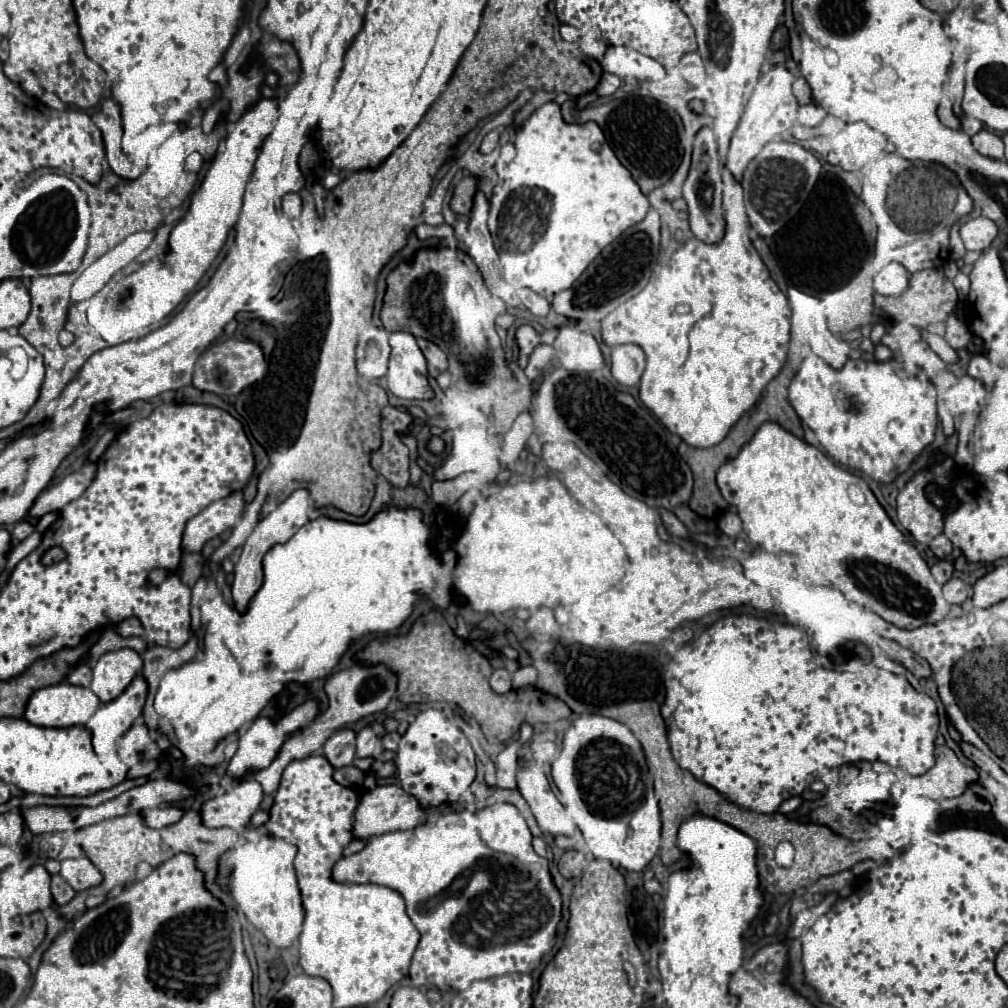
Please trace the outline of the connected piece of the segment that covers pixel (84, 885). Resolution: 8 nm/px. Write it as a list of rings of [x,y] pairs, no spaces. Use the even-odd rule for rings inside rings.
[[[80,856],[80,858],[74,858],[74,860],[64,860],[64,862],[62,862],[60,876],[62,876],[76,892],[94,888],[94,886],[98,886],[98,884],[104,880],[102,872],[100,872],[86,856]]]

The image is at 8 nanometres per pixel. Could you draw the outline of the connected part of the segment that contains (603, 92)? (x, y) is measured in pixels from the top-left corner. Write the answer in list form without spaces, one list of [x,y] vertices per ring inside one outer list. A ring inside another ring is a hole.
[[[604,74],[600,84],[596,86],[596,94],[598,96],[610,96],[618,90],[618,86],[620,86],[620,78],[616,78],[614,74]]]

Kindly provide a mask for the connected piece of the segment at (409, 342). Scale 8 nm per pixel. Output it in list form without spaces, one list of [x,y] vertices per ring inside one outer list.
[[[394,332],[390,334],[390,346],[388,390],[406,400],[432,400],[434,390],[428,384],[428,364],[416,338],[408,332]]]

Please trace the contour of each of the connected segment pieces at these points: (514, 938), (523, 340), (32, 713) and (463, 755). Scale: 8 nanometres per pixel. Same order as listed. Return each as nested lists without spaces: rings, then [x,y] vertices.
[[[492,804],[486,806],[482,810],[478,810],[478,814],[474,812],[474,808],[466,808],[466,810],[456,810],[444,816],[438,816],[436,820],[432,820],[430,824],[420,824],[412,830],[404,830],[404,832],[388,832],[382,836],[374,836],[372,840],[366,842],[366,846],[352,854],[352,856],[342,856],[334,866],[332,866],[332,878],[336,882],[348,882],[348,884],[380,884],[386,888],[392,888],[396,892],[402,894],[404,902],[406,902],[406,914],[410,916],[410,920],[414,922],[416,930],[420,932],[420,944],[414,952],[412,964],[410,964],[410,980],[414,986],[436,986],[442,992],[462,992],[466,990],[474,980],[486,980],[492,976],[502,976],[502,974],[530,974],[540,964],[542,956],[546,952],[552,950],[554,946],[554,932],[556,926],[560,922],[560,910],[562,910],[562,900],[560,900],[560,892],[554,888],[552,884],[552,876],[548,872],[548,862],[546,858],[540,858],[534,850],[532,850],[532,834],[526,826],[526,820],[522,818],[520,810],[510,804]]]
[[[520,324],[516,328],[516,344],[518,344],[518,350],[520,350],[516,362],[518,362],[520,368],[526,368],[528,358],[534,352],[534,348],[540,346],[540,344],[552,344],[552,340],[546,332],[538,334],[530,324]]]
[[[64,681],[62,684],[36,690],[36,694],[32,694],[30,702],[27,703],[24,718],[30,724],[44,726],[44,728],[66,728],[66,726],[84,724],[98,710],[98,706],[100,706],[100,700],[96,698],[96,694],[90,688],[72,686],[72,684]]]
[[[426,710],[416,716],[398,744],[396,776],[400,788],[414,796],[424,810],[438,808],[442,804],[458,802],[472,786],[476,780],[476,756],[468,738],[456,724],[452,724],[438,710]]]

